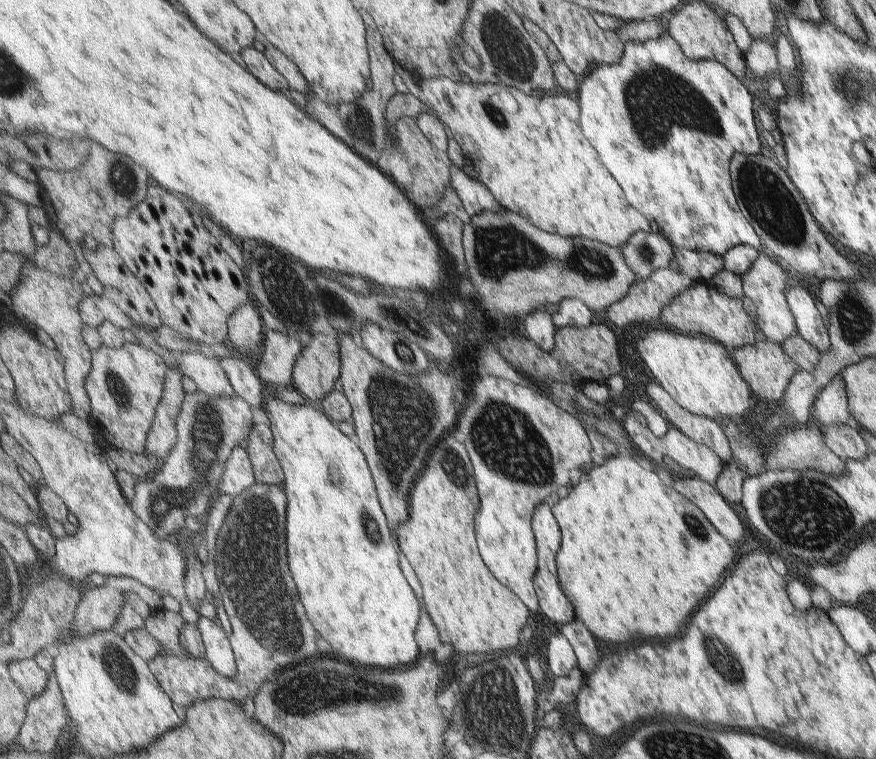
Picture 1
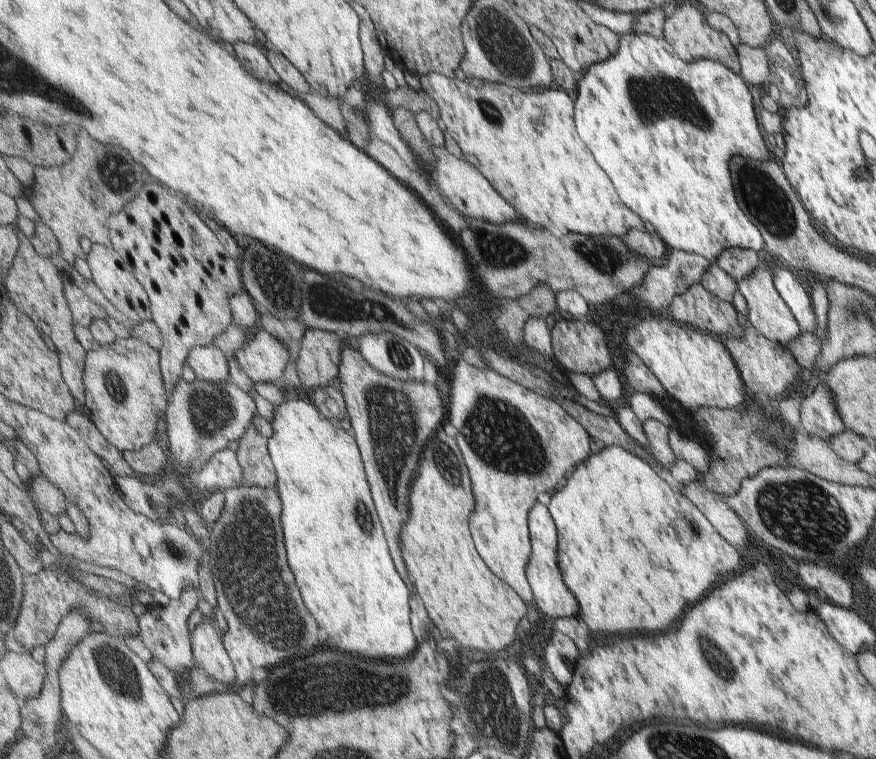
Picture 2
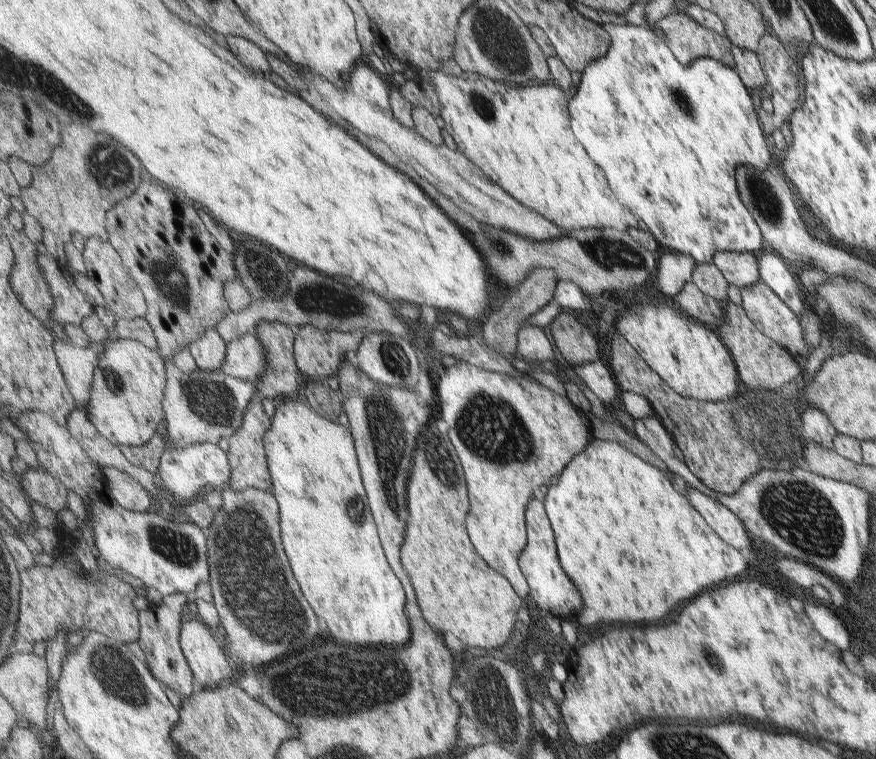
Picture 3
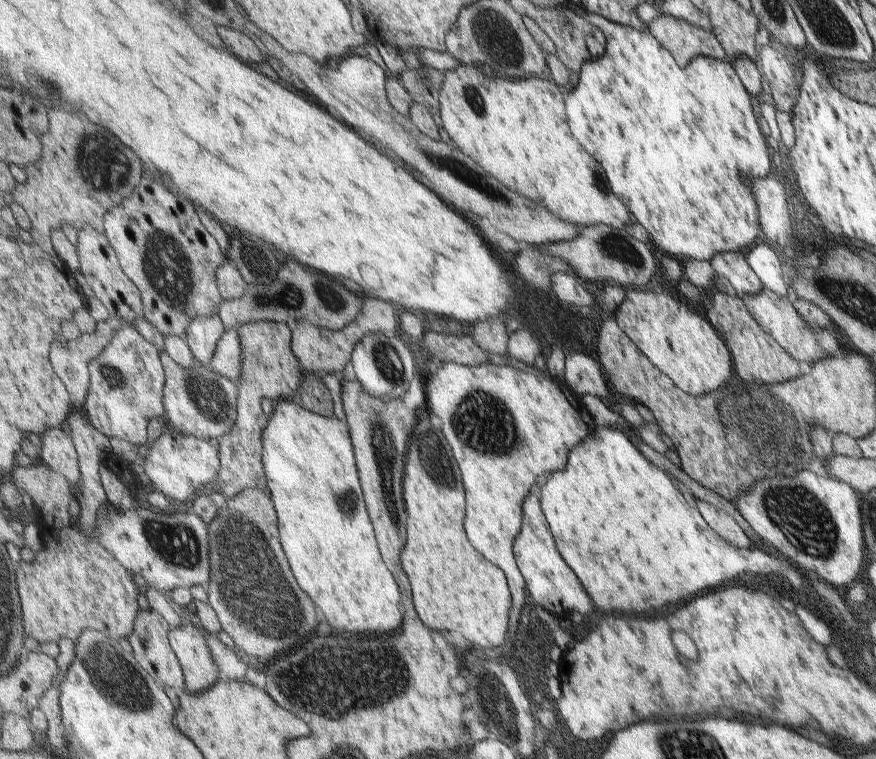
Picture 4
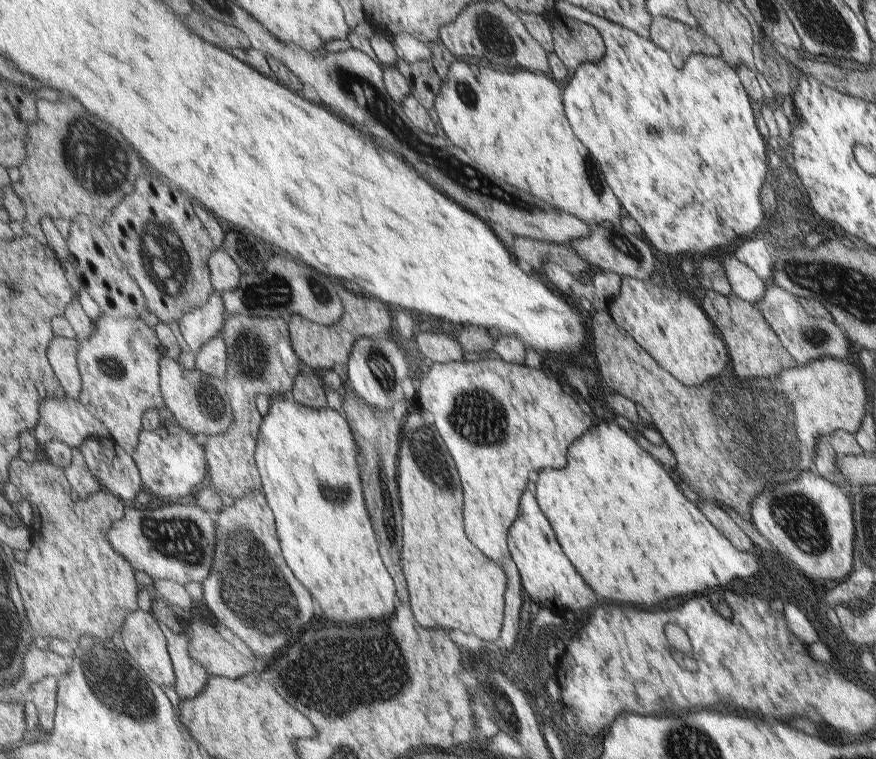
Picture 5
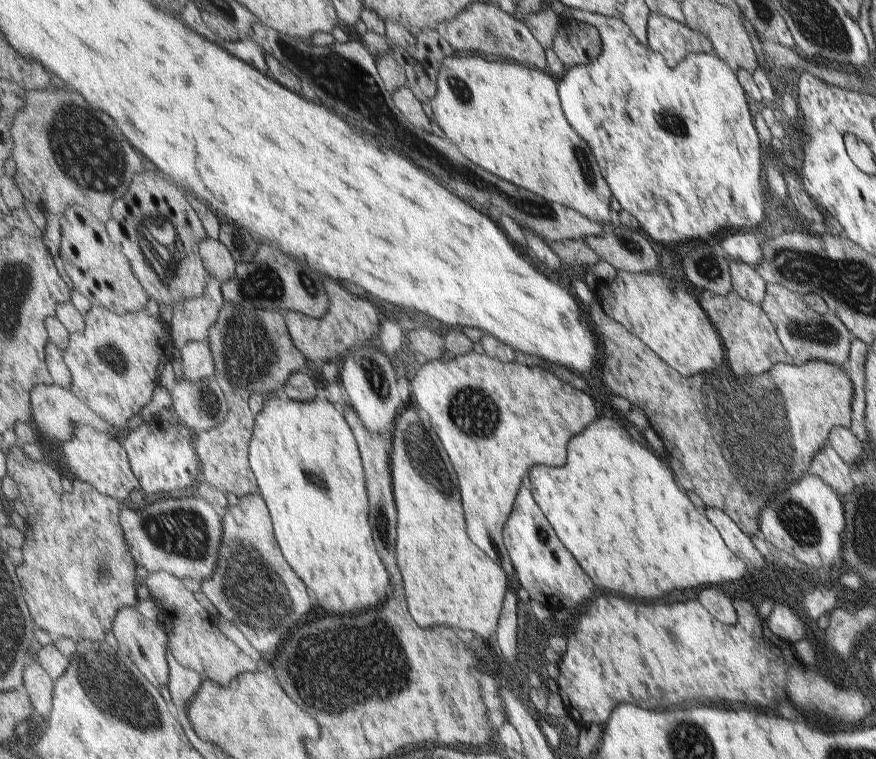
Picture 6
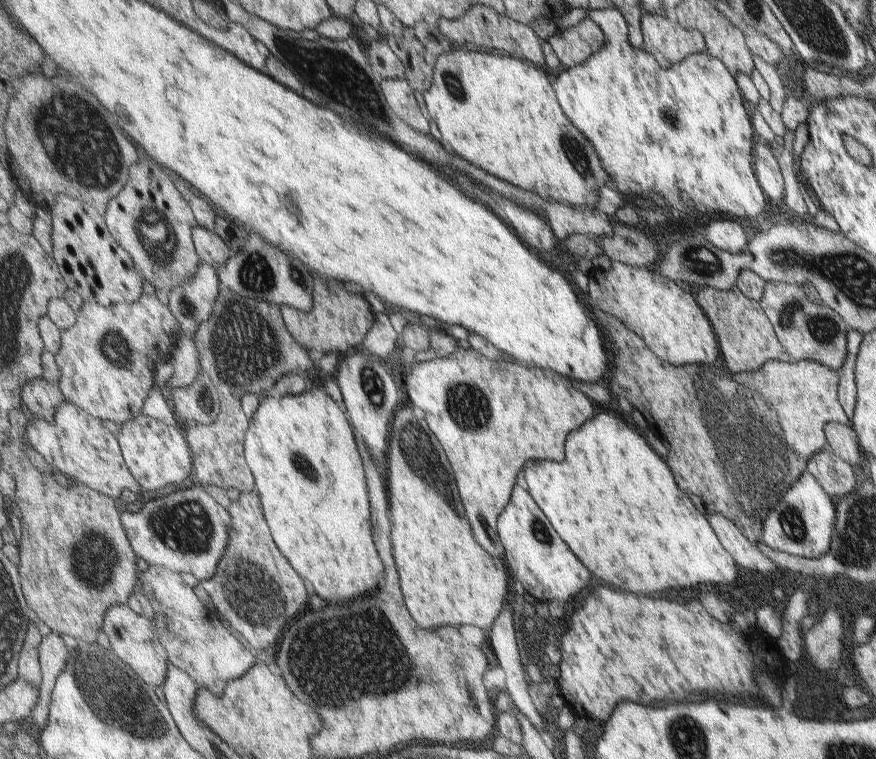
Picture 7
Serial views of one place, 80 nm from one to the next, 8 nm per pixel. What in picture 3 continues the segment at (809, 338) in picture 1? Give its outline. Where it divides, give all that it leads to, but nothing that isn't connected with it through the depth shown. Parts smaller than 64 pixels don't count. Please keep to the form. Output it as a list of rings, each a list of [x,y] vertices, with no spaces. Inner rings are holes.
[[[763,249],[756,254],[759,278],[783,301],[797,318],[804,312],[801,290],[780,256]]]

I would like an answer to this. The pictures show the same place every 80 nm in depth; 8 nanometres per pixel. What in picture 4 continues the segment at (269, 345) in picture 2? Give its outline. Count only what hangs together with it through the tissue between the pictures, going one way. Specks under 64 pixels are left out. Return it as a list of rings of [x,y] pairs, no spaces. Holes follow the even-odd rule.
[[[237,328],[226,331],[209,365],[219,374],[236,382],[244,375],[244,346],[241,342]]]

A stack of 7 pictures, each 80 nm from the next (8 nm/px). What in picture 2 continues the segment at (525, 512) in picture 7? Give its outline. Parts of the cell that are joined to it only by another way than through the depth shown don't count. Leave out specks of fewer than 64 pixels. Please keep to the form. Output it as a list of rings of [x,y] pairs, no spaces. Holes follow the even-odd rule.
[[[538,503],[530,512],[530,535],[532,540],[532,557],[527,567],[530,585],[534,590],[534,600],[540,610],[556,619],[571,618],[577,614],[577,602],[571,596],[571,590],[563,582],[561,567],[558,563],[559,533],[550,507]]]

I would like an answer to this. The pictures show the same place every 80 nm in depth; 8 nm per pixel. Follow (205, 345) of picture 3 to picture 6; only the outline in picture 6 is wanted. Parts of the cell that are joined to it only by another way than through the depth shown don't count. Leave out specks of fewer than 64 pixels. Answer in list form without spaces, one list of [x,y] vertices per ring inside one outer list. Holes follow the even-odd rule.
[[[210,275],[204,295],[180,300],[174,306],[171,334],[177,349],[195,341],[209,340],[210,328],[217,324],[220,310],[226,303],[222,285]]]

